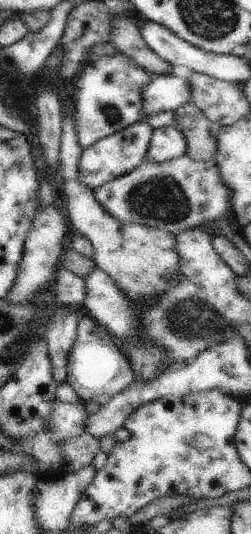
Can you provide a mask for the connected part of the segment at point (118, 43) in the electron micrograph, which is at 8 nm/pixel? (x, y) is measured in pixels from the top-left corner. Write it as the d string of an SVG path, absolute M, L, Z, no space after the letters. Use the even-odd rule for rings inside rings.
M124 17L114 19L110 39L120 53L128 55L138 67L146 69L152 77L172 74L173 65L162 59L160 55L148 47L139 28L132 23L132 18Z

